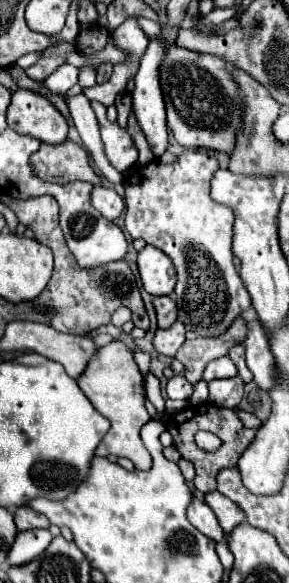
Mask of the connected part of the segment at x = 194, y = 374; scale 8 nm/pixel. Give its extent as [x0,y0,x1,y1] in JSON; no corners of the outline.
[176,317,246,385]

